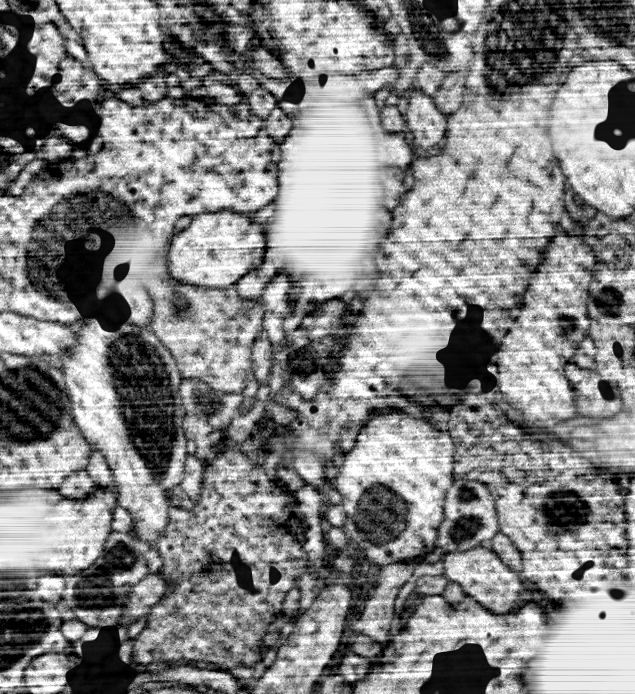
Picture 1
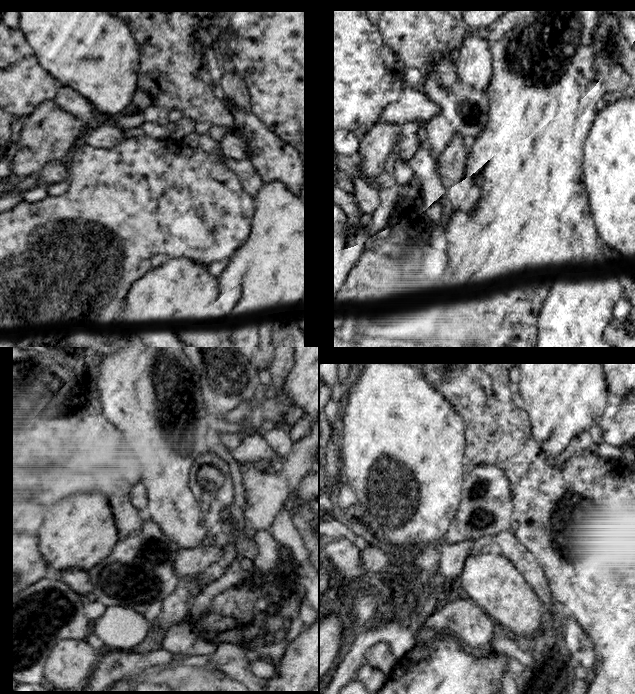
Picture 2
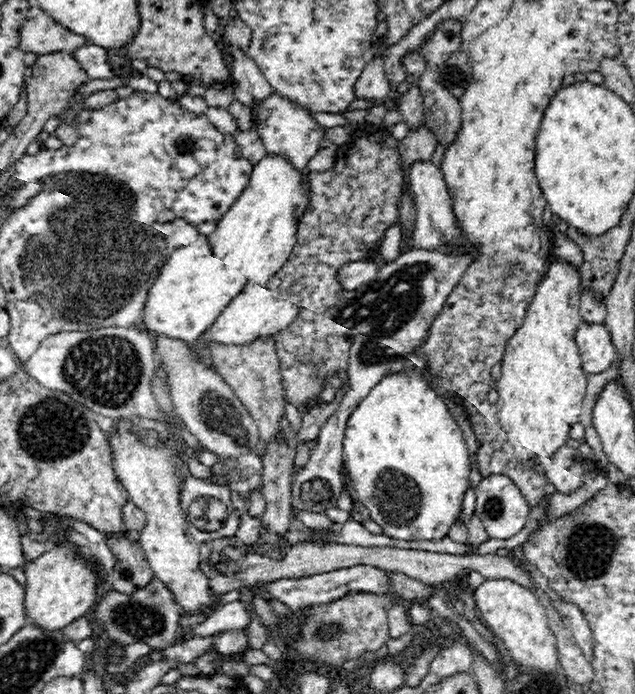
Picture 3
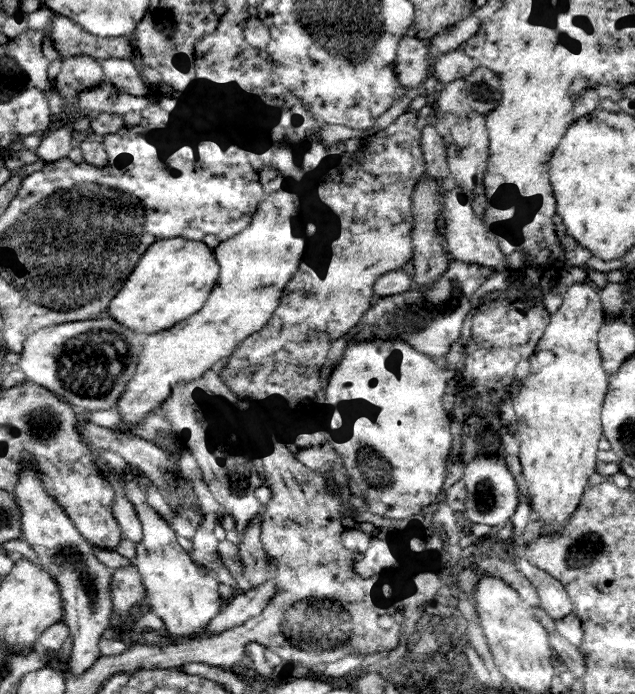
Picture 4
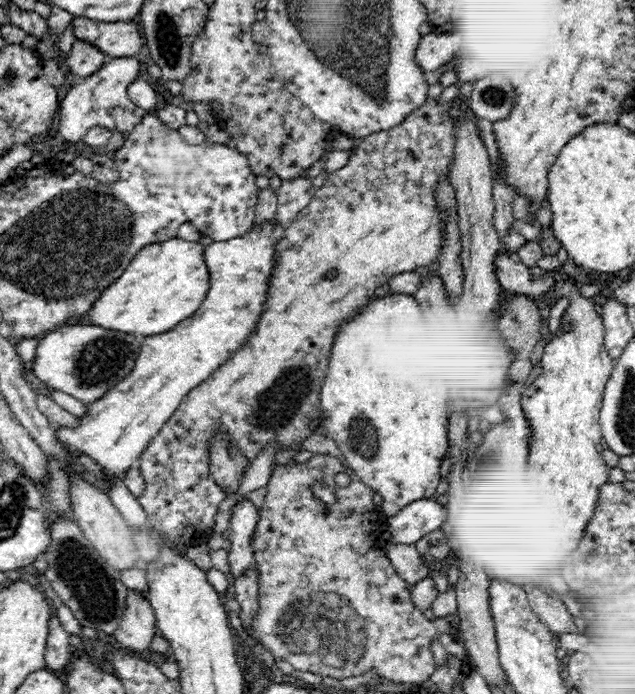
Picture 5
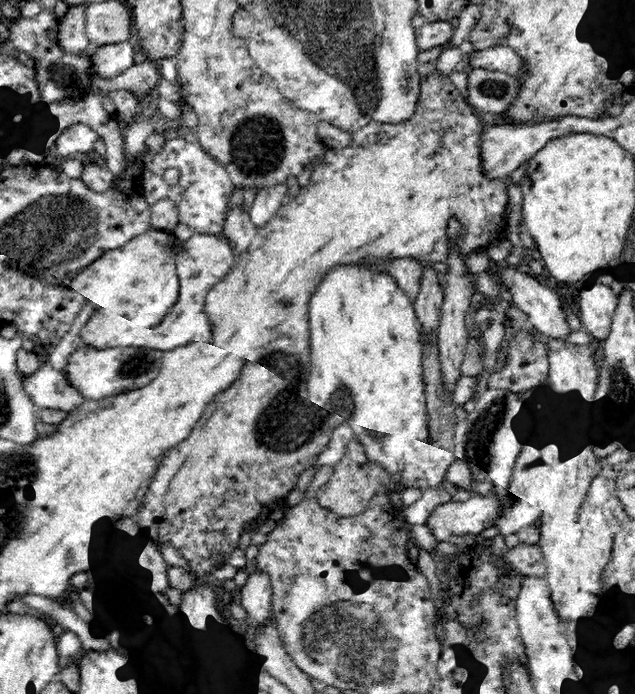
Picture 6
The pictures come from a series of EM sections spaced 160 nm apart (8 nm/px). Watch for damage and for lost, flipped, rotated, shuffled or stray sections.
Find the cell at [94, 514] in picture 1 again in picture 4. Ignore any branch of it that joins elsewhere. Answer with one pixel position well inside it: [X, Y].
[28, 602]

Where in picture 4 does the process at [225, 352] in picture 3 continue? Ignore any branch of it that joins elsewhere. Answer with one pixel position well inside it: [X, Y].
[322, 611]

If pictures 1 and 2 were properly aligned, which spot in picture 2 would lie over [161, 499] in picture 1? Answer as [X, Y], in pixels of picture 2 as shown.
[183, 473]

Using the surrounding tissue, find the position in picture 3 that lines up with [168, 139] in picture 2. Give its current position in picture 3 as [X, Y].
[174, 92]

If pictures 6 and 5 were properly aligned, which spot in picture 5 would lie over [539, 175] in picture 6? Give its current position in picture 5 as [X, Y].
[557, 183]

